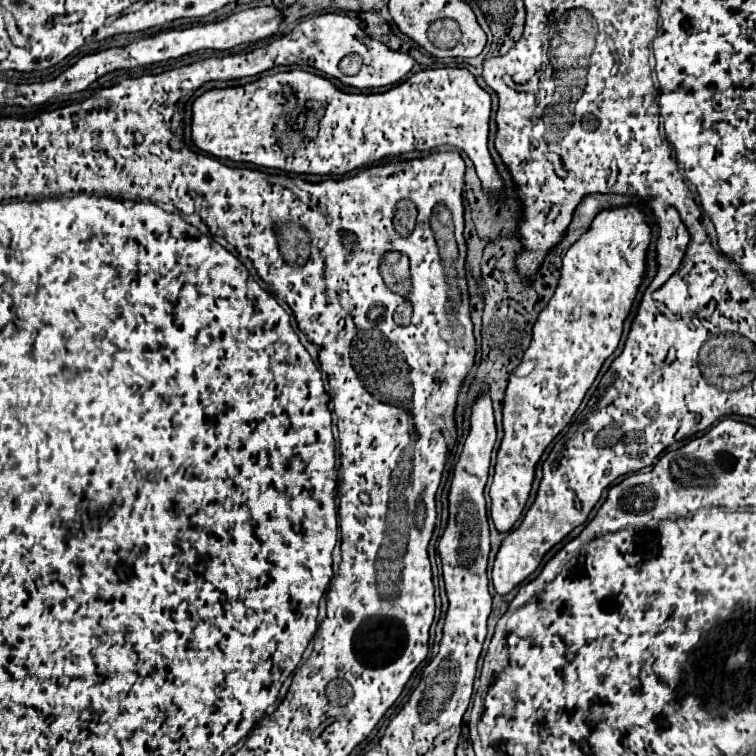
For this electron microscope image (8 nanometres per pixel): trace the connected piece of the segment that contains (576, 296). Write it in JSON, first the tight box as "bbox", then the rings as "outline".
{"bbox":[490,206,652,532],"outline":[[[616,206],[602,210],[592,220],[588,232],[566,252],[558,288],[540,312],[530,348],[524,354],[524,362],[536,360],[536,368],[526,378],[512,374],[502,402],[504,438],[490,486],[490,516],[498,532],[508,532],[520,518],[532,490],[538,460],[548,444],[568,426],[604,360],[618,348],[624,320],[646,276],[650,240],[652,228],[646,214],[638,206]]]}

